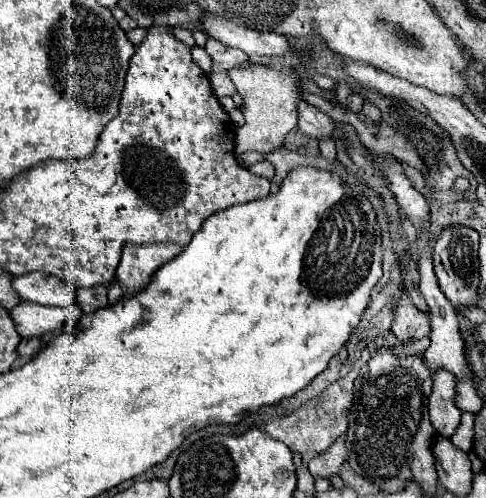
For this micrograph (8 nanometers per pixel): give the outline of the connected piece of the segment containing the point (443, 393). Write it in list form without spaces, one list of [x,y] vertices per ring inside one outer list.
[[[448,370],[432,372],[432,392],[428,396],[428,414],[434,430],[442,438],[450,438],[460,424],[462,410],[454,402],[456,376]]]

